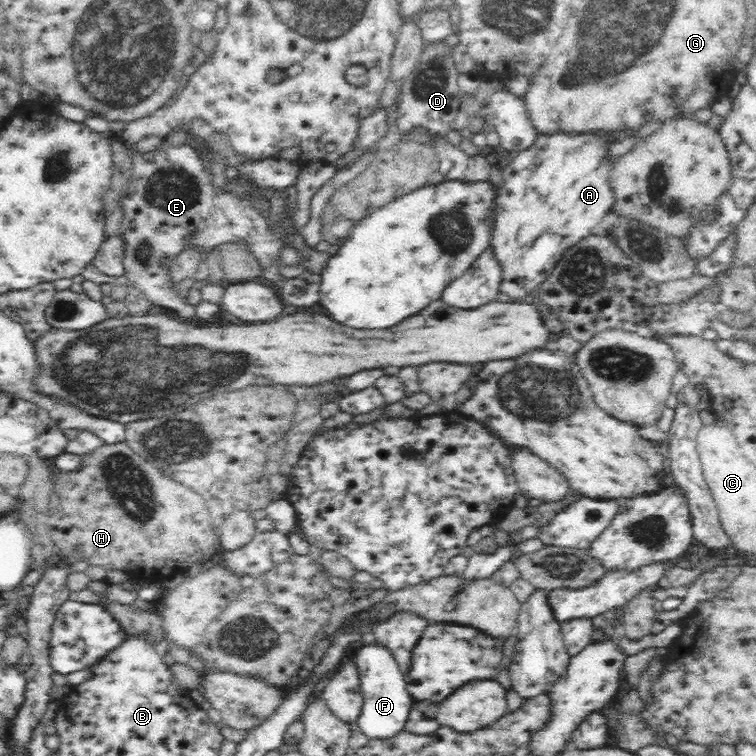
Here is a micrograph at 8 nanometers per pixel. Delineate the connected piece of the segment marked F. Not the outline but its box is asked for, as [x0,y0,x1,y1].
[353,642,414,738]

